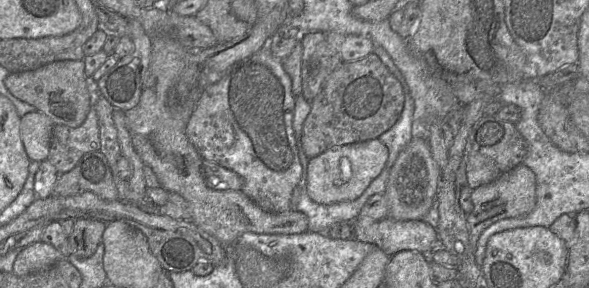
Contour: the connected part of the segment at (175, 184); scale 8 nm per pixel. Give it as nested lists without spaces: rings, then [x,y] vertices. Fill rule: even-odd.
[[[155,36],[151,40],[151,61],[140,100],[134,108],[124,112],[133,146],[143,163],[152,168],[161,187],[181,195],[188,204],[188,219],[223,246],[246,232],[300,234],[308,231],[307,217],[300,211],[269,212],[241,190],[220,191],[206,185],[201,171],[203,158],[186,135],[187,121],[174,117],[168,108],[168,92],[188,66],[193,51],[170,37]]]

